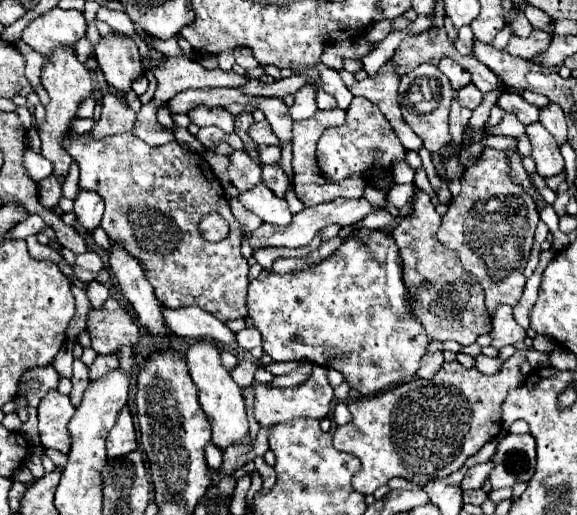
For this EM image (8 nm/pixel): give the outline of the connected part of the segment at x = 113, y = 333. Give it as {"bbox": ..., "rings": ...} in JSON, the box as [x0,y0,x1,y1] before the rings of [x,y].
{"bbox":[88,298,140,352],"rings":[[[108,298],[100,310],[90,310],[88,332],[96,352],[114,352],[122,346],[134,346],[140,336],[136,320],[114,298]]]}

